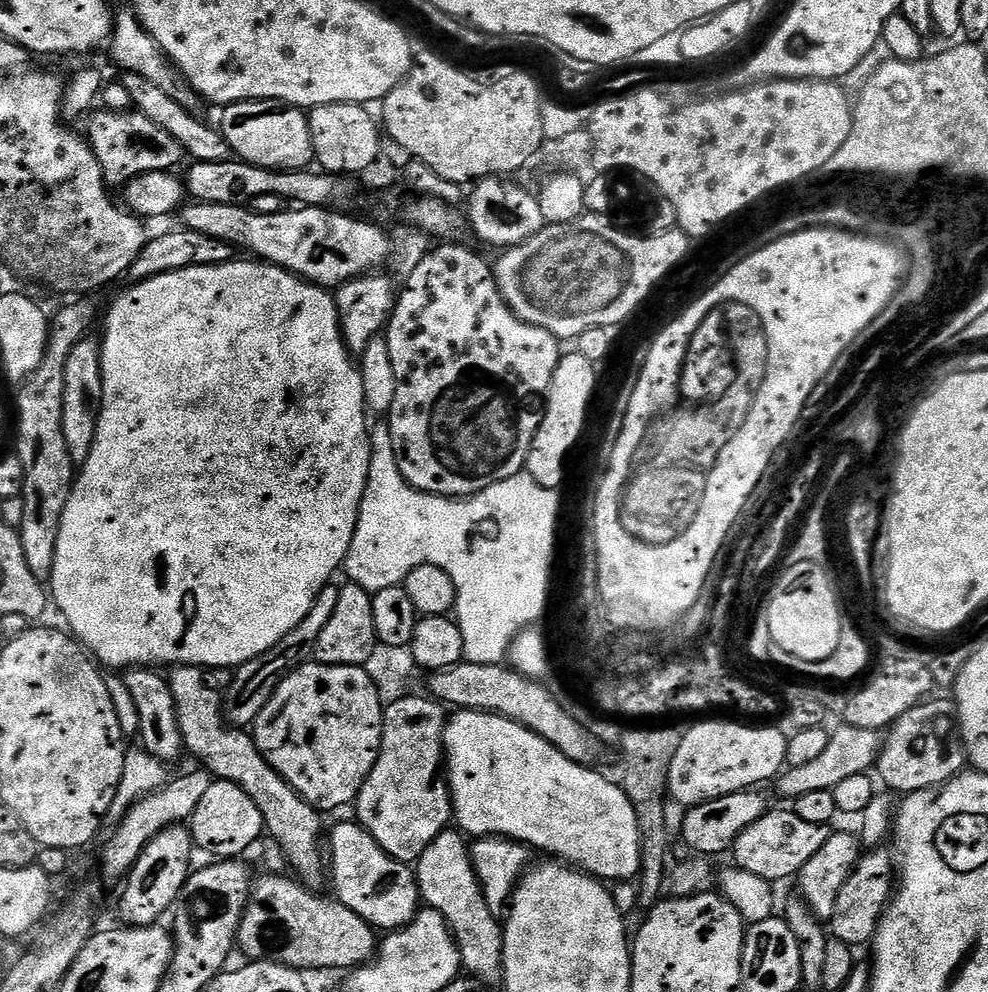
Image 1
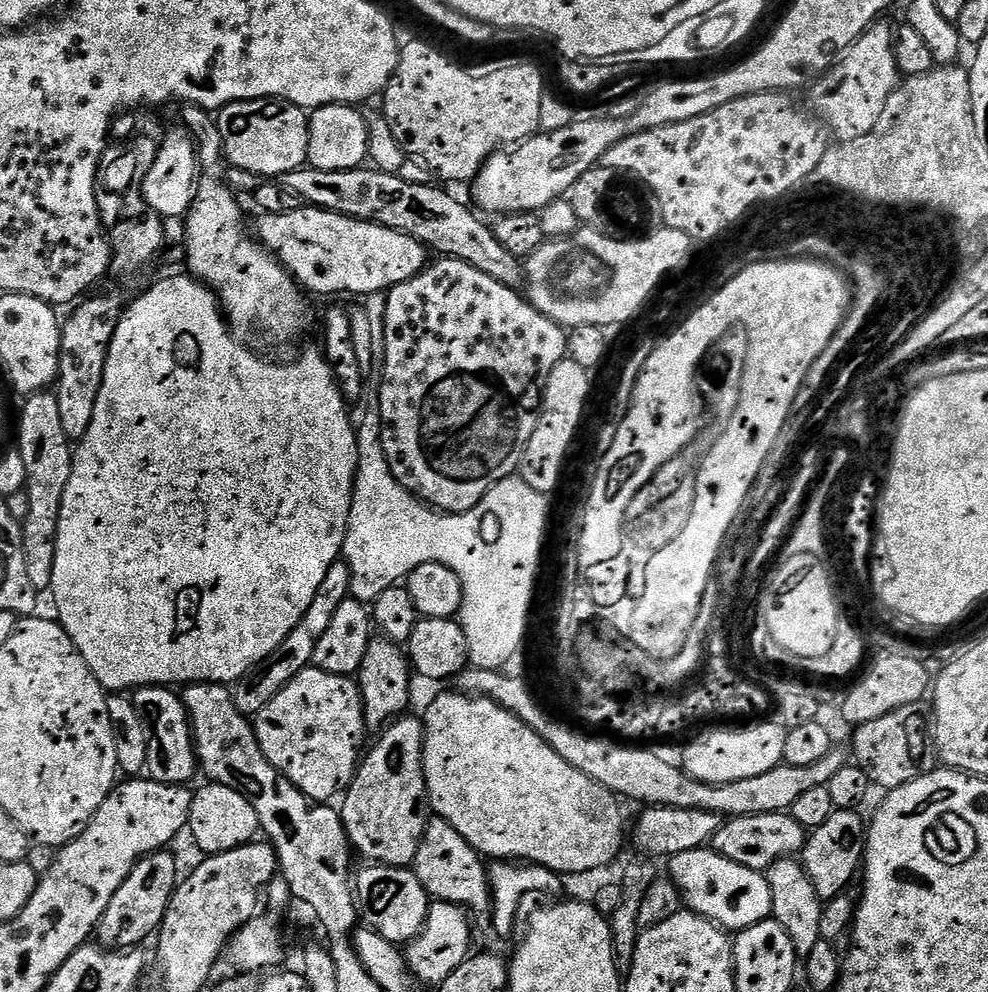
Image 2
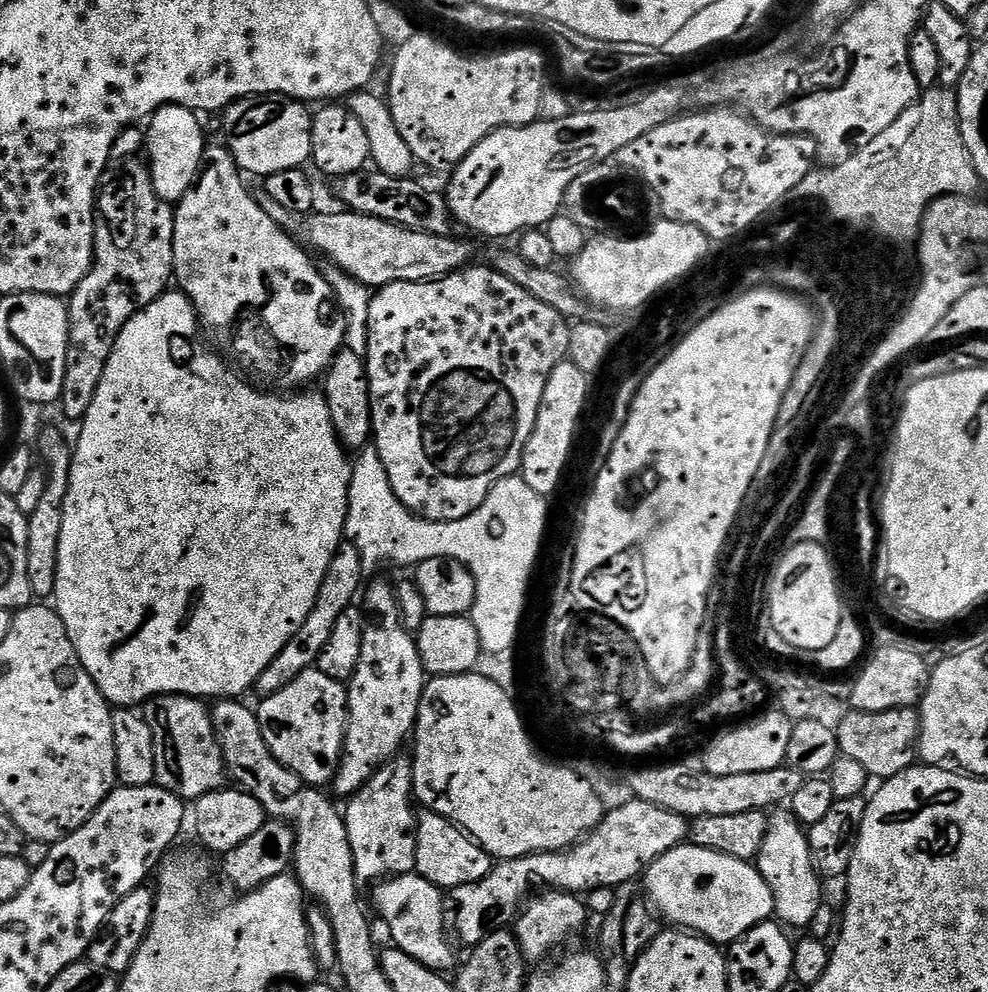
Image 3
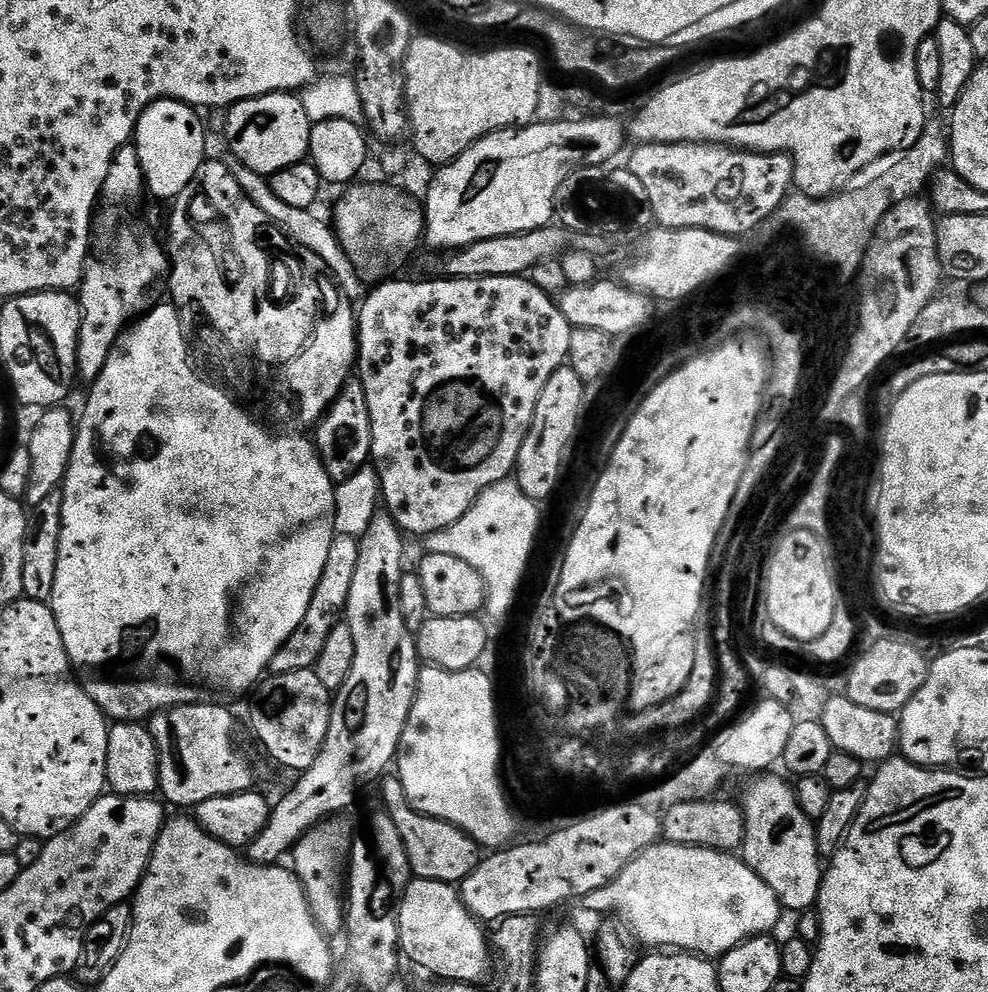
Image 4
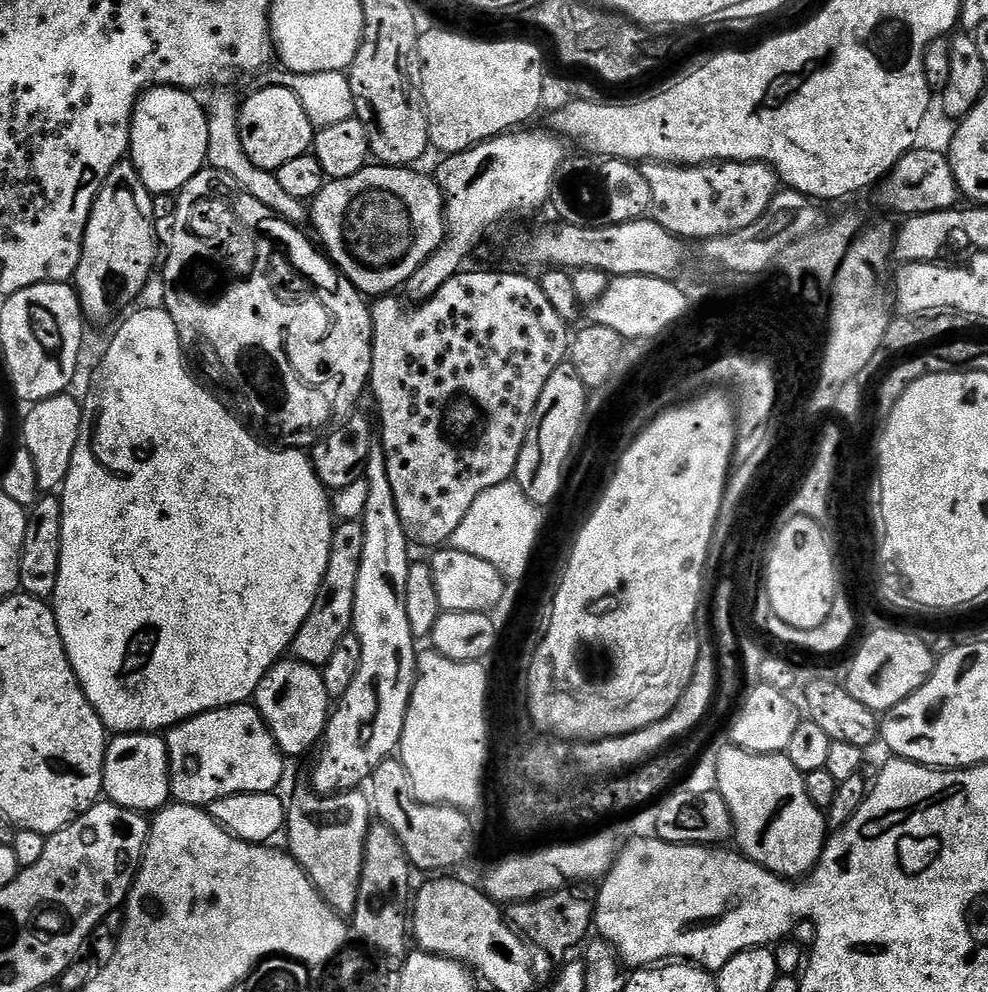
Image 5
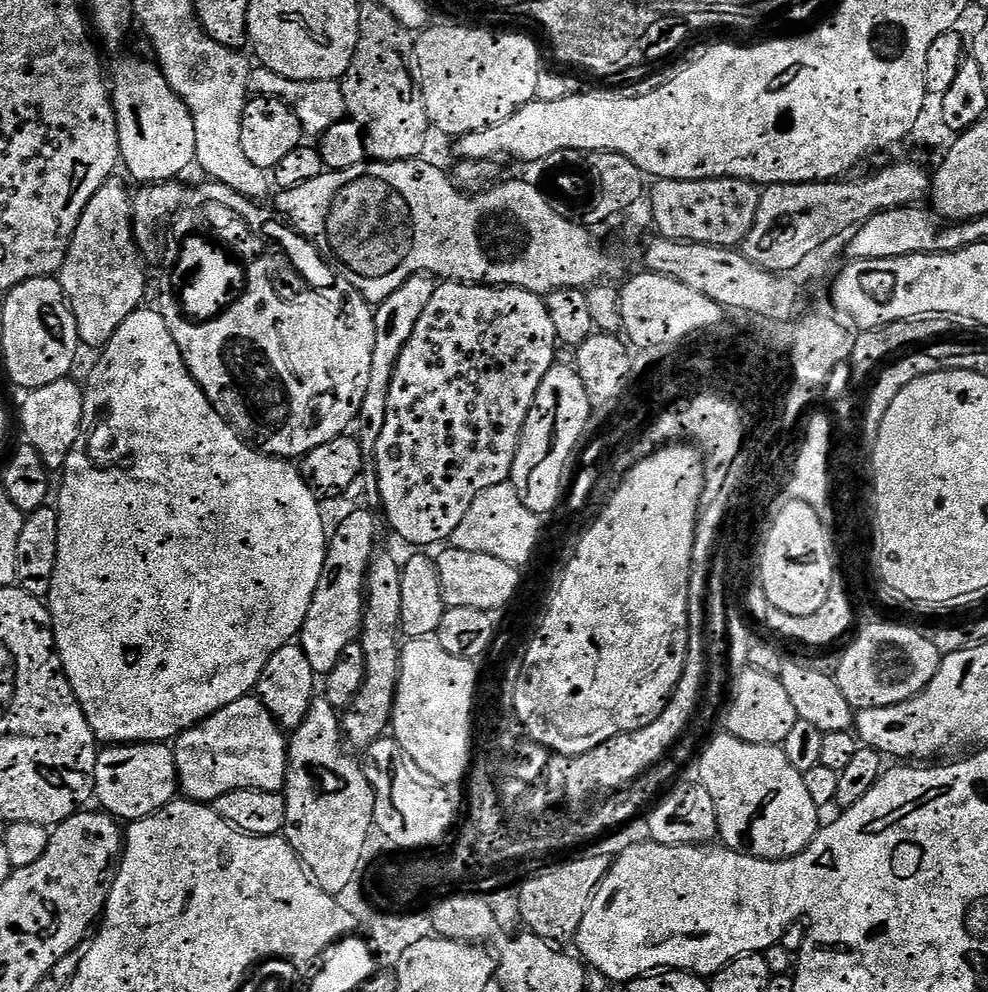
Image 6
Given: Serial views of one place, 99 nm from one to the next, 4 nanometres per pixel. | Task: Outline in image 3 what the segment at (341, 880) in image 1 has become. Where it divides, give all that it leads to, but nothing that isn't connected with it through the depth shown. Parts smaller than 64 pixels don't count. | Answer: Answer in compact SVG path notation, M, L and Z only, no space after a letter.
M415 874L394 876L379 881L373 888L376 888L372 892L376 912L384 919L385 926L392 931L391 943L395 947L402 949L406 954L410 954L410 958L422 962L427 968L433 968L438 973L443 973L448 970L444 968L457 963L456 956L448 945L446 900L441 889L435 888L430 882L426 882L426 878Z

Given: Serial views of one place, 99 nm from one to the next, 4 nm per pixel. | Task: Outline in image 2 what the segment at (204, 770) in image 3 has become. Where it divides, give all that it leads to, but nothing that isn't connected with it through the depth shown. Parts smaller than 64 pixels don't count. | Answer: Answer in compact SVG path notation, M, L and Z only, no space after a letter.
M153 686L150 688L135 689L131 697L133 706L140 712L147 725L148 737L148 764L147 775L151 779L163 784L191 785L192 779L198 776L198 761L196 746L192 739L192 721L188 711L184 708L184 701L176 696L171 687Z

